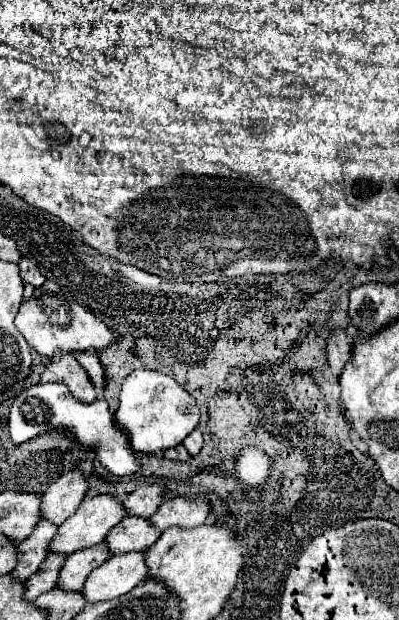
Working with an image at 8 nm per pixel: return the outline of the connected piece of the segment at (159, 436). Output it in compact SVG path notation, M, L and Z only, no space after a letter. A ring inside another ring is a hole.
M132 371L120 391L120 407L116 411L116 423L122 431L128 431L128 443L134 451L156 453L176 447L198 425L200 409L194 397L182 389L170 375L160 371Z

